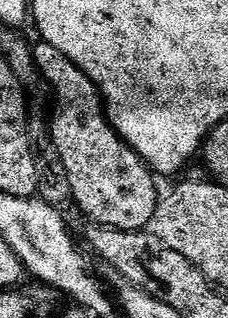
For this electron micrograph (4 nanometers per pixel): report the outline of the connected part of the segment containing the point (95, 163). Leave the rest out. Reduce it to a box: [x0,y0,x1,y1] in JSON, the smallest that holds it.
[34,42,160,231]

